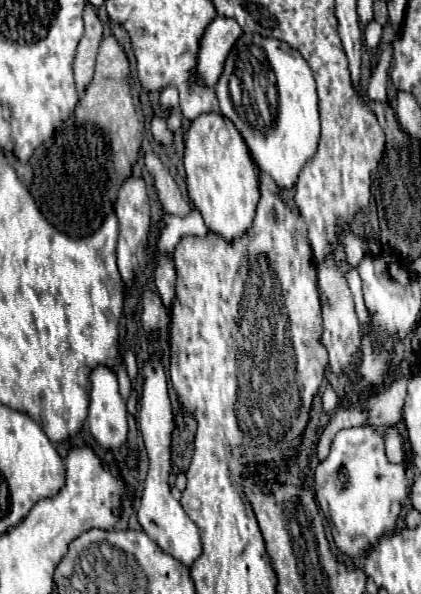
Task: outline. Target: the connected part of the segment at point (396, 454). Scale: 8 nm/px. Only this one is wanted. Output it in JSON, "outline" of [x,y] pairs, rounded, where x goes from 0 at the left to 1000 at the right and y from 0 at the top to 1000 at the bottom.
{"outline":[[[926,715],[912,729],[917,739],[917,766],[931,779],[955,779],[960,776],[960,753],[955,753],[955,736],[941,715]]]}

